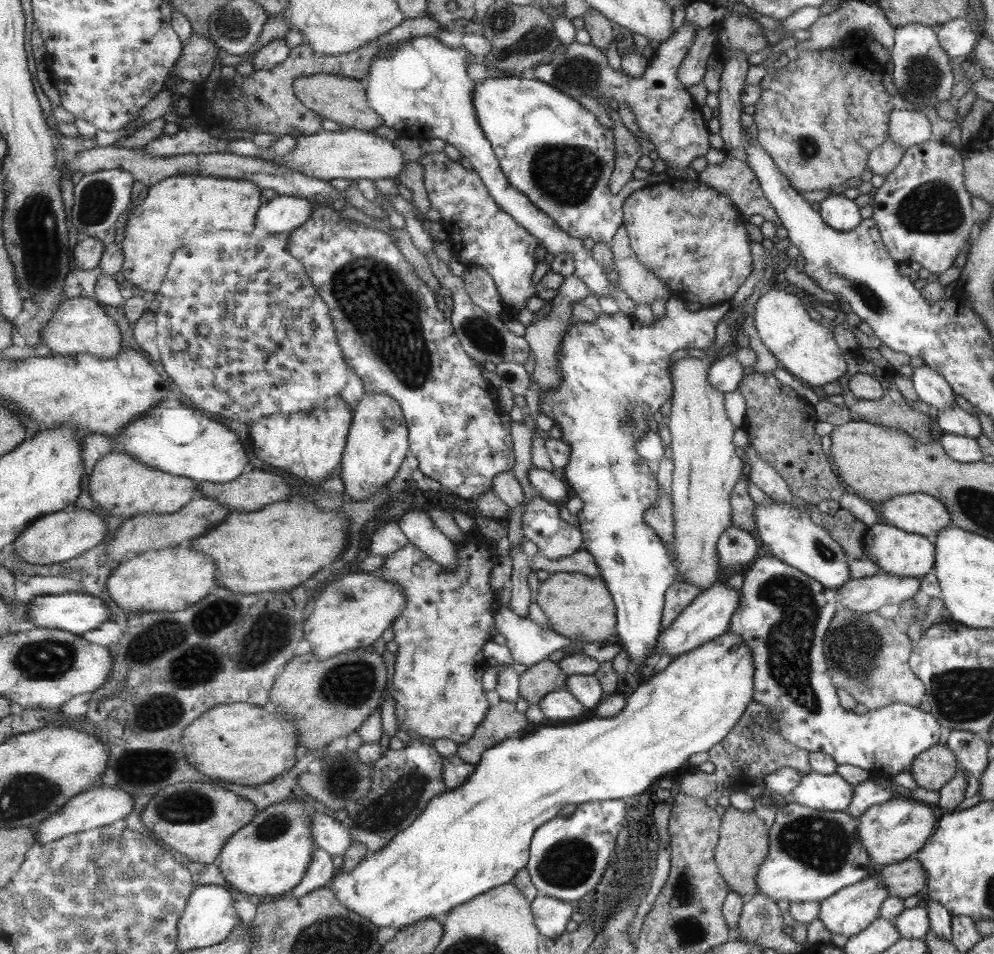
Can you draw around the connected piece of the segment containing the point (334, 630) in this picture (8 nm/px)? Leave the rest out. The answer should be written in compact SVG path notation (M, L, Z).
M375 572L349 573L331 579L313 600L313 610L304 621L305 639L310 644L315 659L325 660L345 651L373 644L383 630L401 615L405 608L403 589Z

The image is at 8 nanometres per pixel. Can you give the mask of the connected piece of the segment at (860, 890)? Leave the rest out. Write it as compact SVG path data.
M871 873L866 879L841 889L829 896L828 899L821 901L818 920L830 934L844 935L849 938L865 931L865 928L873 923L873 920L878 919L881 904L887 896L888 890L886 890L884 882Z

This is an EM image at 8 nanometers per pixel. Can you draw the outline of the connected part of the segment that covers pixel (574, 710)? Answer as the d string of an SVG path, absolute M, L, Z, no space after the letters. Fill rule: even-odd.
M565 686L545 694L537 705L544 718L554 724L563 724L567 720L573 720L584 710L583 705L575 700Z

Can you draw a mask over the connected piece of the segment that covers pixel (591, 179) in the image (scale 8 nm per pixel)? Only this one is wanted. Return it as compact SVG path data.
M509 76L479 79L473 86L473 108L508 183L573 238L591 238L599 243L611 241L623 223L624 200L635 190L668 179L664 172L656 170L655 175L644 179L630 178L618 193L613 194L608 188L613 158L616 158L613 132L603 128L591 112L585 112L569 95L544 81Z

